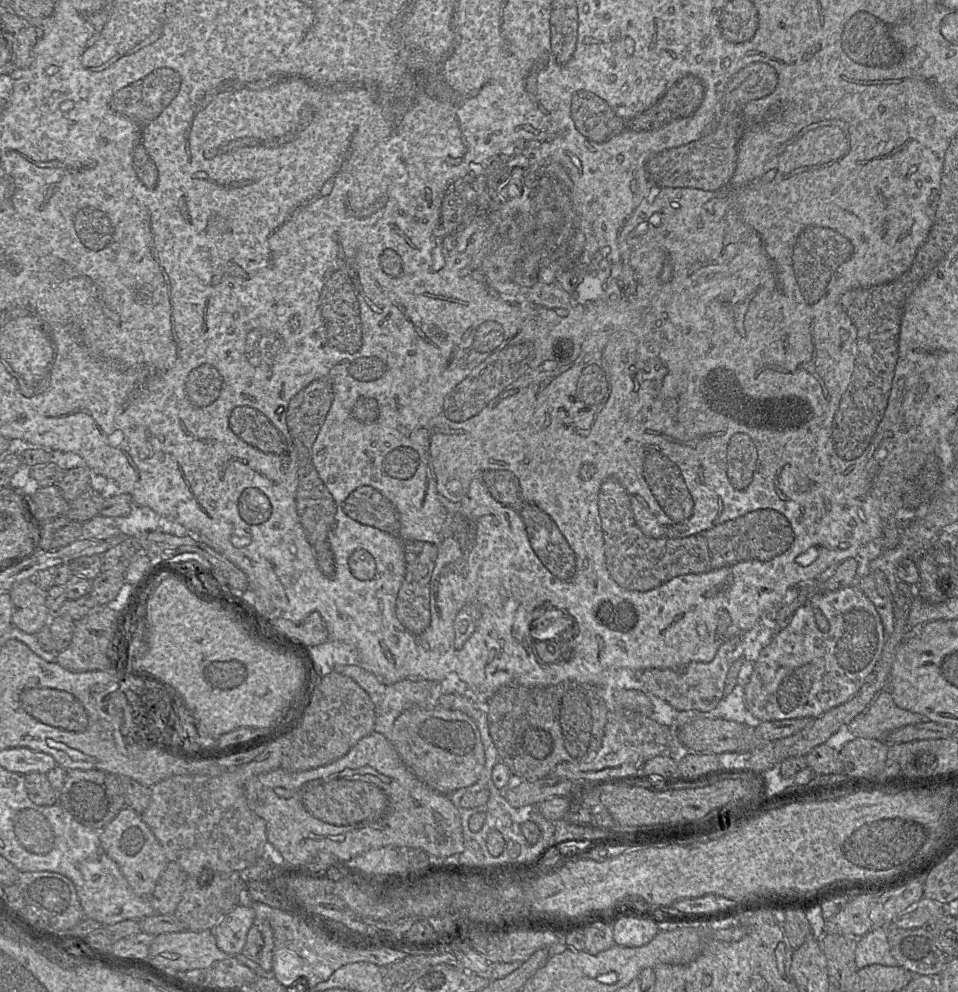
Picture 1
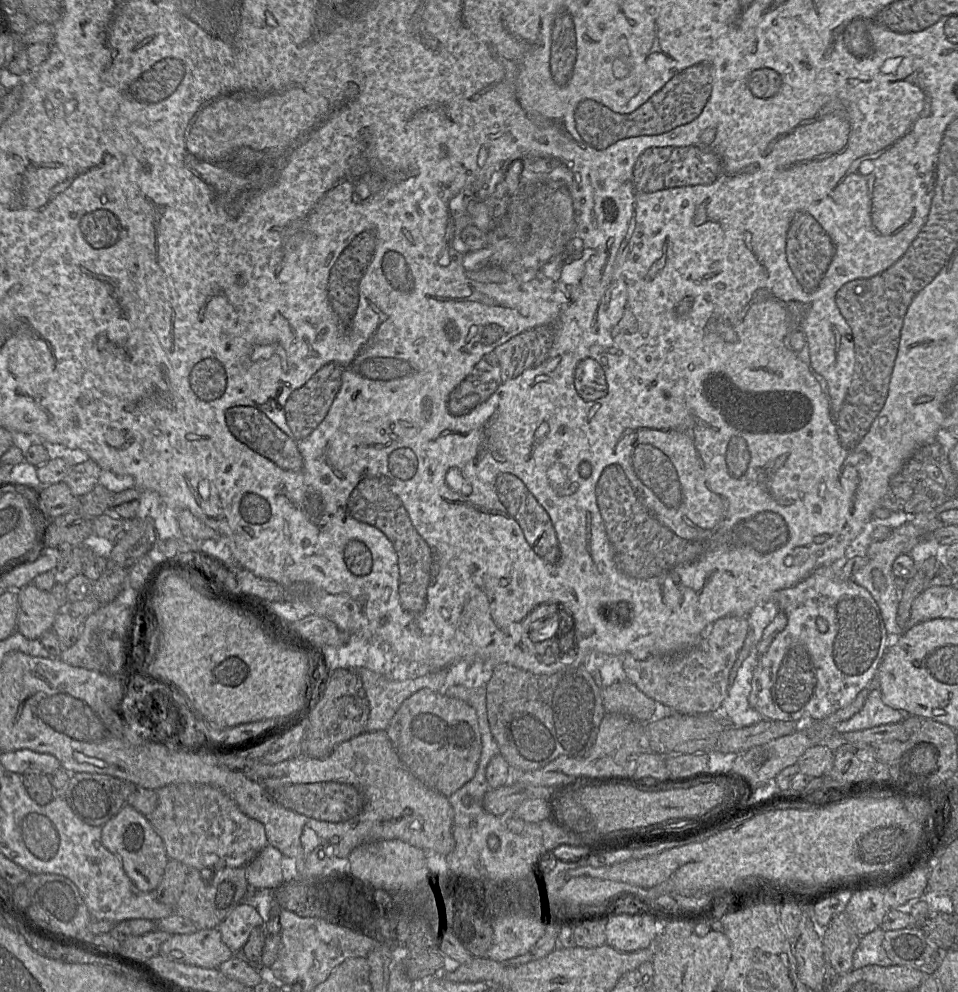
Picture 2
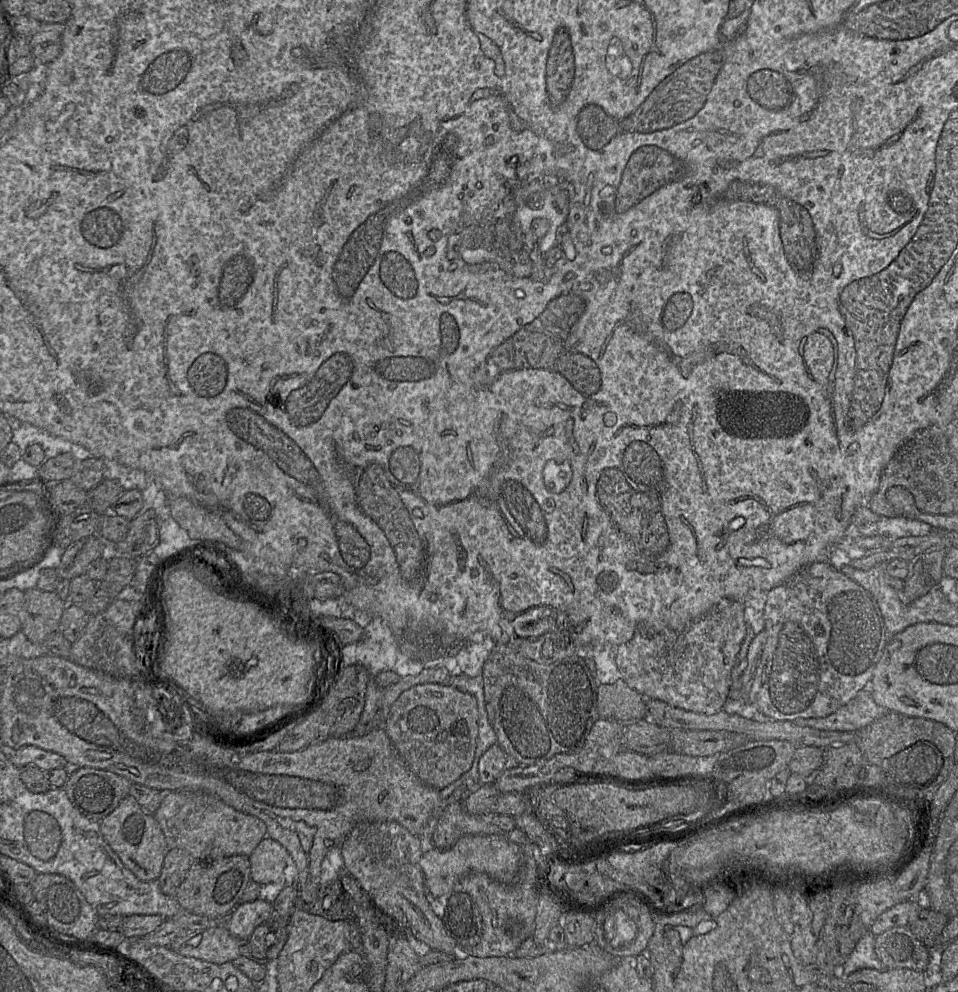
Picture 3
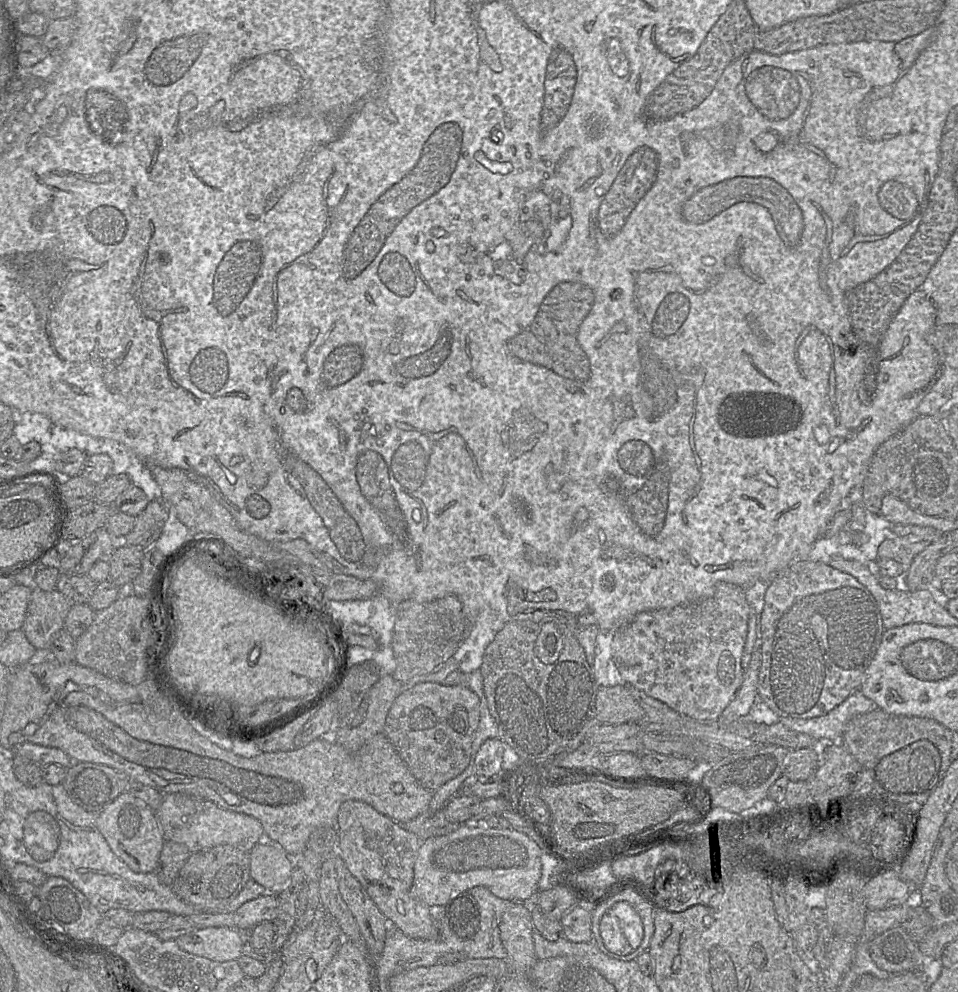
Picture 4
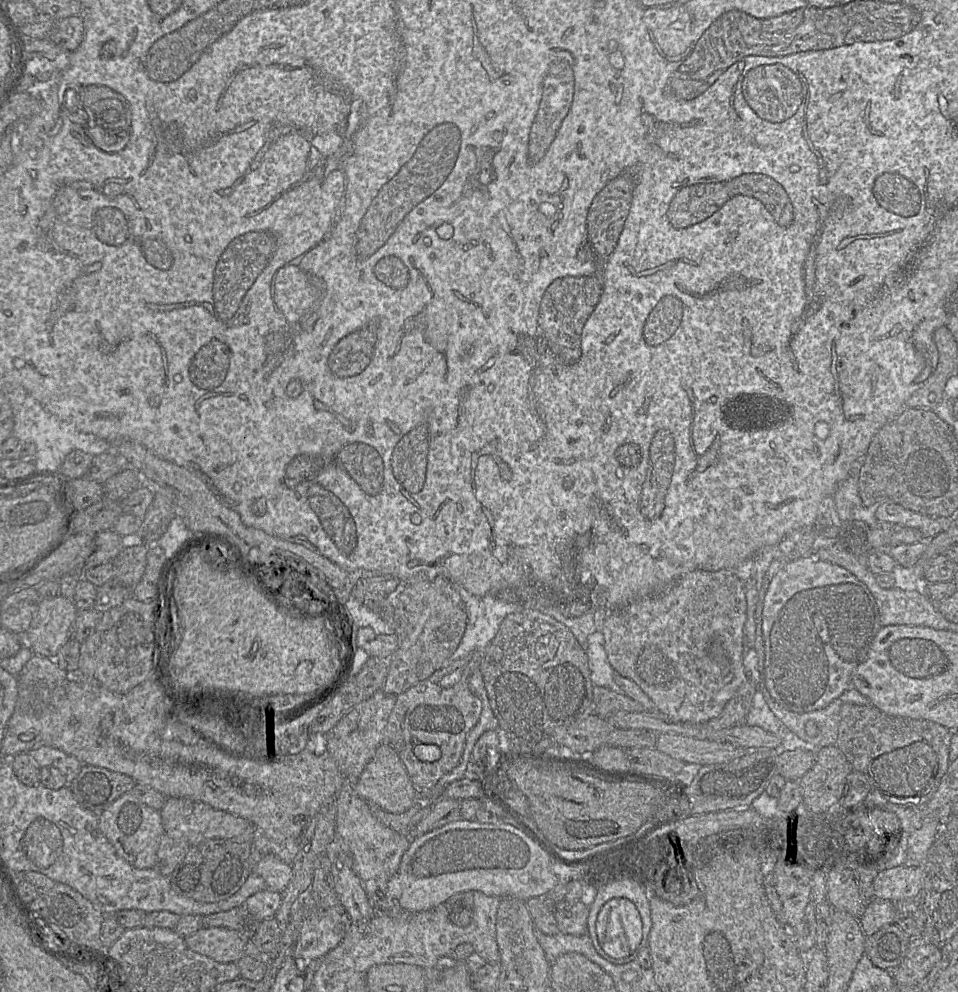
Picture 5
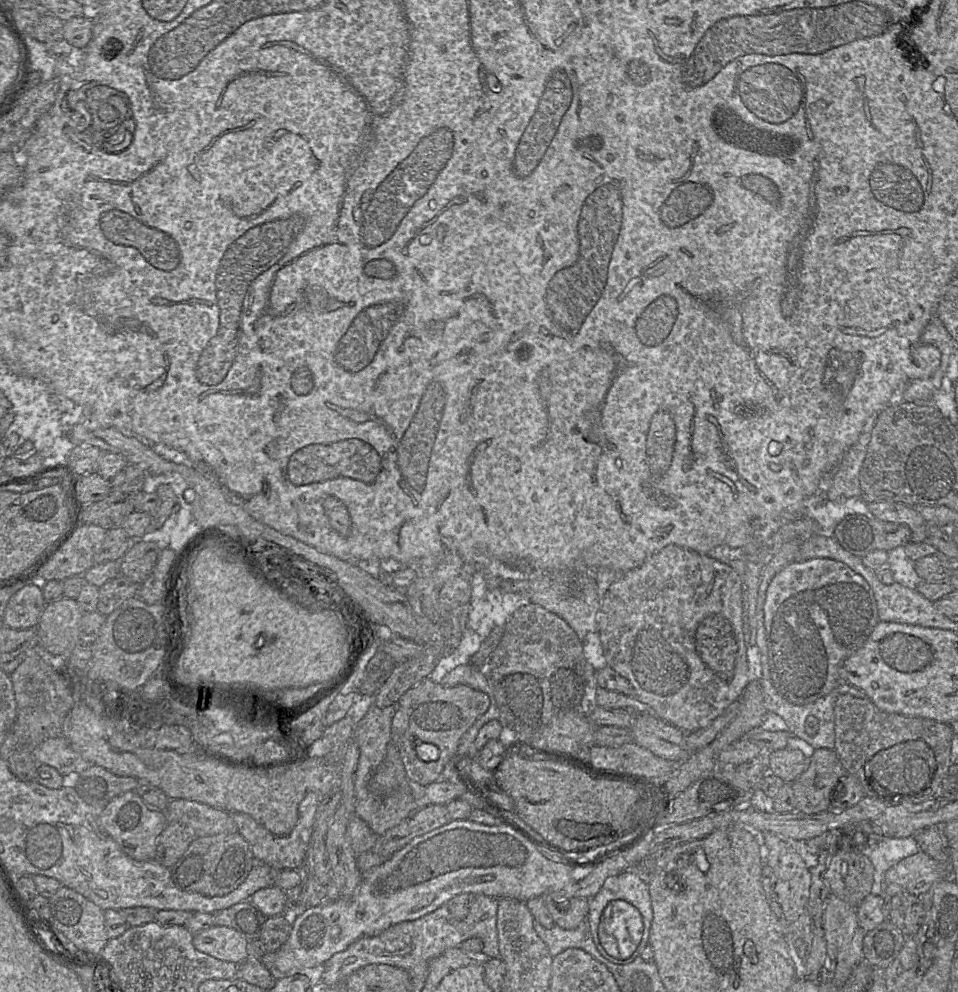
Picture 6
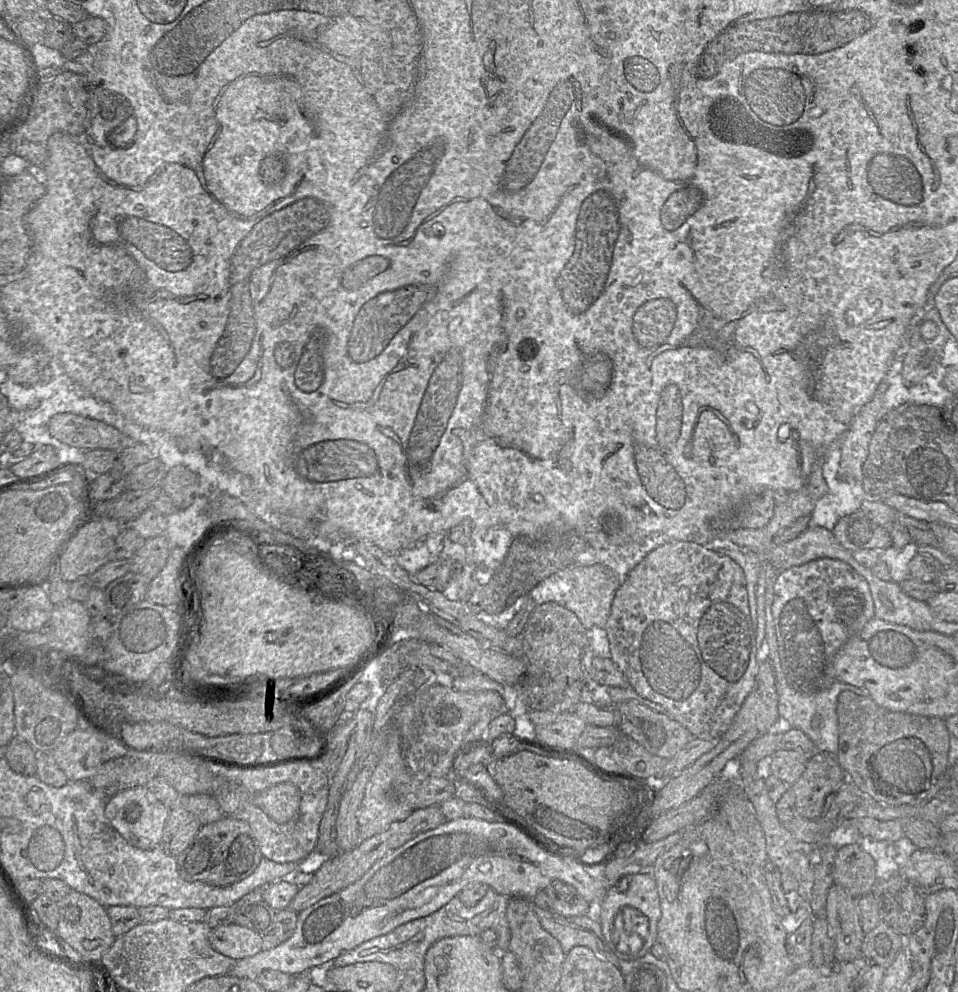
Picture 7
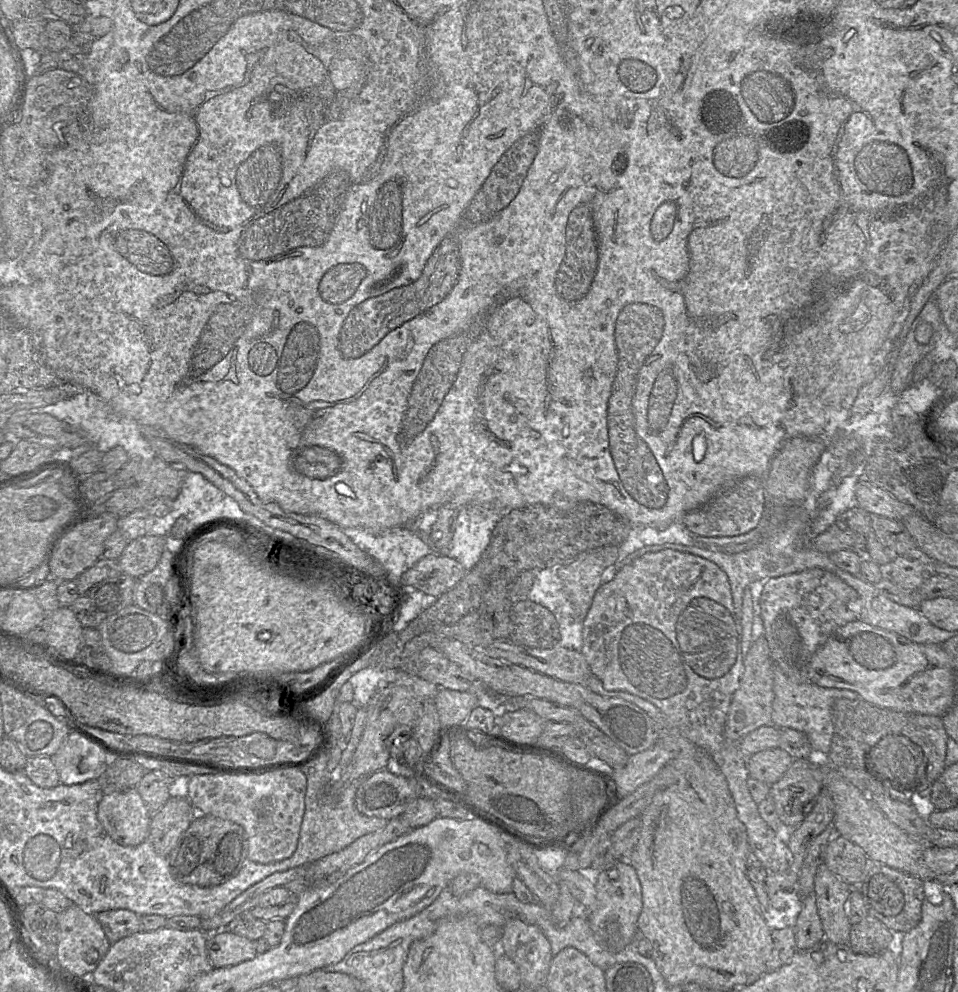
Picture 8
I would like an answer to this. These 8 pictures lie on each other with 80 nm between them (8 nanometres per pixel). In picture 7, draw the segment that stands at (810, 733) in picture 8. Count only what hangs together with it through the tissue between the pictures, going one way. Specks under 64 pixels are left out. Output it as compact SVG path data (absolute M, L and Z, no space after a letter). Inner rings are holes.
M775 676L774 677L774 682L775 682L775 690L776 690L776 694L777 694L777 713L778 713L778 717L781 717L782 719L784 719L788 725L793 728L793 729L797 729L800 730L801 732L803 732L813 743L813 745L815 746L817 751L820 751L822 753L828 753L829 755L836 755L837 749L838 749L838 718L837 718L837 714L836 714L836 705L837 705L837 697L838 695L842 692L842 691L850 691L855 693L856 695L859 696L869 696L867 691L865 689L861 689L849 684L845 684L839 681L834 681L834 683L828 687L827 689L824 689L818 693L815 694L803 694L799 691L796 691L794 689L792 689L790 686L788 686L788 684L786 683L786 681L784 679L781 680L775 680Z

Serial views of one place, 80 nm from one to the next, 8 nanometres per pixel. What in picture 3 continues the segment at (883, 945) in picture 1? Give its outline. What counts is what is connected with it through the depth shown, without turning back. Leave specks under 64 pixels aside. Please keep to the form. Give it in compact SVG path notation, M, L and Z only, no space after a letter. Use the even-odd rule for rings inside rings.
M867 930L844 965L839 969L838 976L848 976L863 968L887 971L888 968L882 963L876 954L875 939L876 936Z

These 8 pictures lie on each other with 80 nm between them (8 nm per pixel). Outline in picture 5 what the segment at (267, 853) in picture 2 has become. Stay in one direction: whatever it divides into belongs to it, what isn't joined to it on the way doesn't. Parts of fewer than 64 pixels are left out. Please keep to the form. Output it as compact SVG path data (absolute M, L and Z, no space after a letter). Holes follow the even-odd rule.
M254 850L253 872L260 875L267 890L281 893L292 878L292 866L284 863L273 855L261 855Z

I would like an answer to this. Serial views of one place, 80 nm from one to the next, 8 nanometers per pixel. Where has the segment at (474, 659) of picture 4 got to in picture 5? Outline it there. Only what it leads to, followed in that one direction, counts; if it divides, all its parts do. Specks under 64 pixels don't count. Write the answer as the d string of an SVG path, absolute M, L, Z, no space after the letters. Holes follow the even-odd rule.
M463 590L460 593L467 610L467 626L457 649L444 661L442 667L472 655L477 650L486 649L497 635L505 617L524 608L493 596L478 597Z

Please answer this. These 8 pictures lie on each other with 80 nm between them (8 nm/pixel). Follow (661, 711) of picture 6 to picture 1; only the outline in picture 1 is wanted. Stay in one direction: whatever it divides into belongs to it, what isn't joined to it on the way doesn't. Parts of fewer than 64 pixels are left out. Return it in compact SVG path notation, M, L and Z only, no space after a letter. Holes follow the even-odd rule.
M732 638L722 643L710 662L691 662L680 669L648 668L635 673L649 693L673 708L679 711L709 712L723 698L726 675L733 663L733 652L741 641L742 638Z

